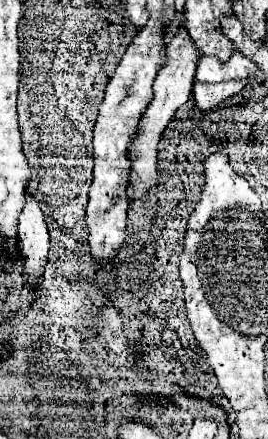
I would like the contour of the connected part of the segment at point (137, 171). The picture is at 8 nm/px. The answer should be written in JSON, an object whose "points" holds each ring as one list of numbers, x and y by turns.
{"points":[[179,25,179,33,175,33,175,37,171,37,169,43,167,43,167,65,161,67,157,77,155,77,153,101,149,103,147,111,143,113,139,129,137,129,137,133,131,141,131,149,129,149,131,173,129,175,133,179,129,181,129,187,127,187,129,199,135,199,135,197,143,195,157,181,157,143,159,143,161,133,165,131,167,123,175,115,175,111,189,99,189,95,193,91,197,61,199,61,199,51,195,49,195,43,191,41,191,35,187,33,185,25]]}

